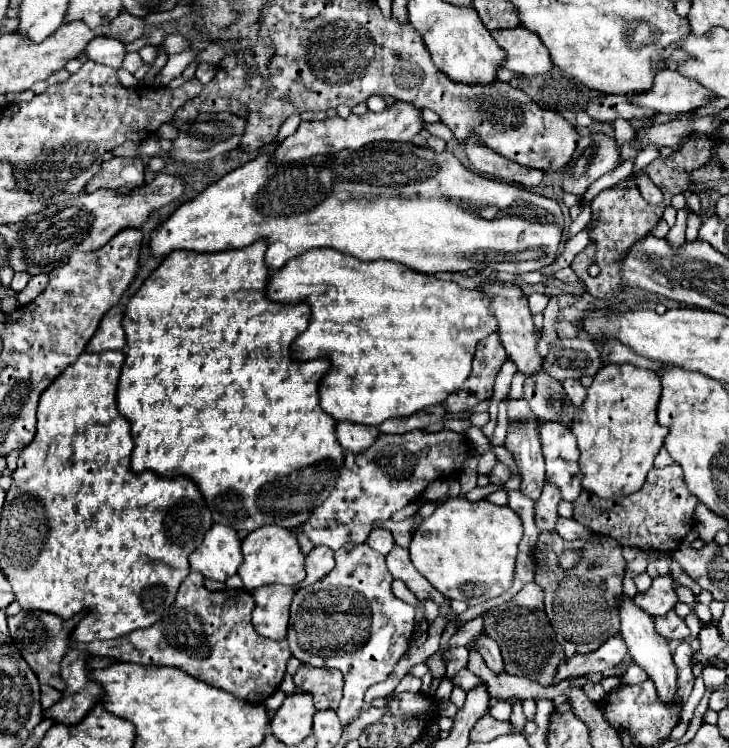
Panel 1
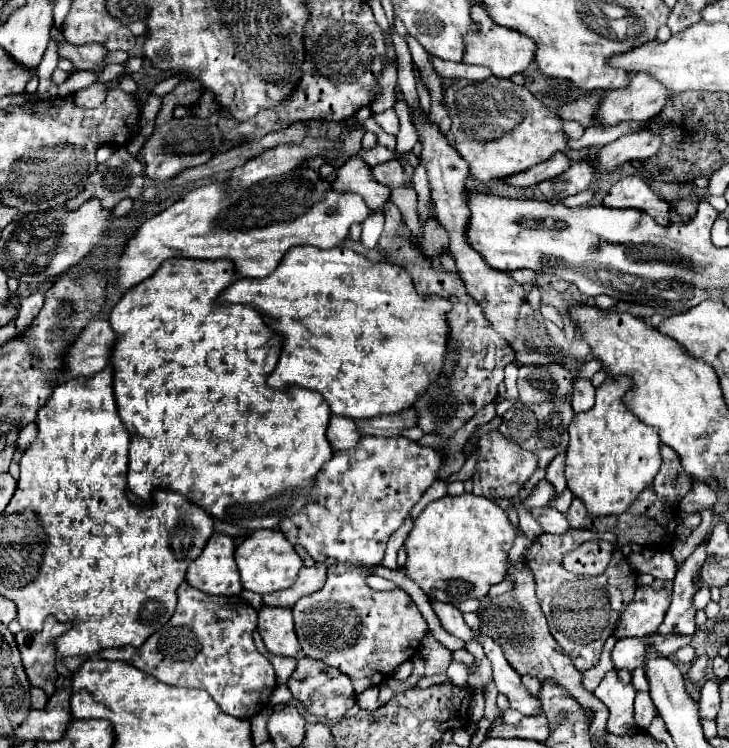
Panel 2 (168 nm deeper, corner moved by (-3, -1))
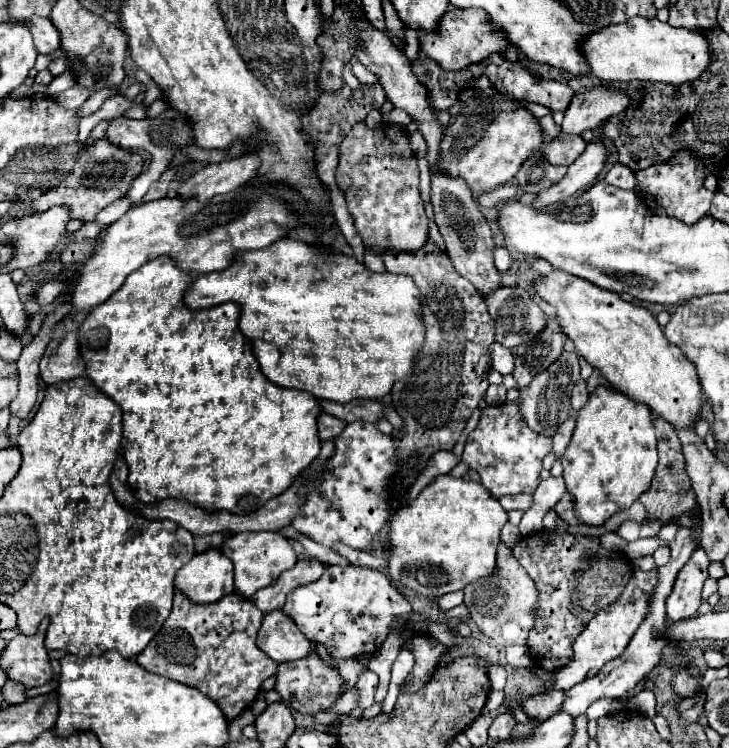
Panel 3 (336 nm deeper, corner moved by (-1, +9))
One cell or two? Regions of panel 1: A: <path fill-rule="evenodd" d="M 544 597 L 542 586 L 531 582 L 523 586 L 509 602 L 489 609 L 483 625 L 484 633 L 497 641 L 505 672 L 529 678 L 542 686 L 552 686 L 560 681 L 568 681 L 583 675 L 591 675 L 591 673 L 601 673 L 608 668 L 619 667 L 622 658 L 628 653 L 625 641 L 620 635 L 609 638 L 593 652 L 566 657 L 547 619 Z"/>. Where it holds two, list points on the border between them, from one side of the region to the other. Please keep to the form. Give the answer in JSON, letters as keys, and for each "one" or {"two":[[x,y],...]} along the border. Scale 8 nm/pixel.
{"A":{"two":[[565,656],[557,664],[554,671],[553,677],[558,681]]}}

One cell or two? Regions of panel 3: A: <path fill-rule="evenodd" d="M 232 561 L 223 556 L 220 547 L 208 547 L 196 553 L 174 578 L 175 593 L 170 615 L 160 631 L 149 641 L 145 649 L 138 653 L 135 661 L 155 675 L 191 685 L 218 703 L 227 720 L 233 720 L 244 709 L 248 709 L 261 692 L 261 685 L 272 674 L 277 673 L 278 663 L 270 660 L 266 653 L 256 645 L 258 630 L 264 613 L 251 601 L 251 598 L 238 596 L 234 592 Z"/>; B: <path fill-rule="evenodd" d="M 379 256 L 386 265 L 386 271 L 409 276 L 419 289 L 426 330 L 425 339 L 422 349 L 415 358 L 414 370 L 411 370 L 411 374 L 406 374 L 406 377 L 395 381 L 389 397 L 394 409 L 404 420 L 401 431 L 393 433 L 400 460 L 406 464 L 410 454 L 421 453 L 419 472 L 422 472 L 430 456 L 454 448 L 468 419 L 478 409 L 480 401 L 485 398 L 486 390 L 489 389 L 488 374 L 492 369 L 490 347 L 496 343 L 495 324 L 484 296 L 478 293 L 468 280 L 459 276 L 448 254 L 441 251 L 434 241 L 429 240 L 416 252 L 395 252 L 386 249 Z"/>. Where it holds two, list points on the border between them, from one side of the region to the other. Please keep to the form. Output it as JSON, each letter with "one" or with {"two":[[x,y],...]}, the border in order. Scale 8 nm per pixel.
{"A":{"two":[[176,589],[196,603],[213,603],[229,592],[232,593]]},"B":"one"}

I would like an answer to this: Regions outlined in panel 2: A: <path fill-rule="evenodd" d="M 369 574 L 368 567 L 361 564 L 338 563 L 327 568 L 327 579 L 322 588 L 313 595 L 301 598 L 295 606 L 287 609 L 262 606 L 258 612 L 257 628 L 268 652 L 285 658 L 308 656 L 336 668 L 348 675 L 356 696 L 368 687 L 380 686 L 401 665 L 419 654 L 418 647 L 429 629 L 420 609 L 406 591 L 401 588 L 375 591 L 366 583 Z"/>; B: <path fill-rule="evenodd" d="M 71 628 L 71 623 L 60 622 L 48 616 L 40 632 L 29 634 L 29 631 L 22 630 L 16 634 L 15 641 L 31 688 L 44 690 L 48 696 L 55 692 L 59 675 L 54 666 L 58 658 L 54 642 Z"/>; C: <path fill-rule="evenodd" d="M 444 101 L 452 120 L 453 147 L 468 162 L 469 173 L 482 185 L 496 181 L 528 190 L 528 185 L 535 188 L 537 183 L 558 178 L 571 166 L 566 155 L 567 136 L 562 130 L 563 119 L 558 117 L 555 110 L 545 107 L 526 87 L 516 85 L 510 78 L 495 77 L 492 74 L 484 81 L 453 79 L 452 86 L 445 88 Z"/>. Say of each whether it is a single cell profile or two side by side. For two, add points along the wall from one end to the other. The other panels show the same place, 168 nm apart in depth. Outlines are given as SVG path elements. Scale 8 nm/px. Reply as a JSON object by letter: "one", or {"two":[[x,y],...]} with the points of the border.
{"A":{"two":[[291,608],[295,634],[299,642],[301,654]]},"B":"one","C":{"two":[[565,152],[556,151],[549,158],[530,166],[526,170],[511,175],[503,181]]}}

